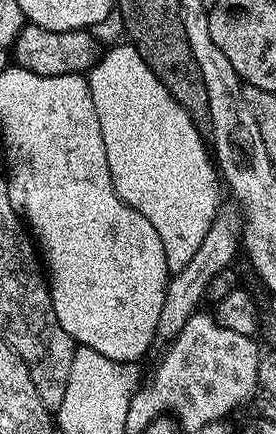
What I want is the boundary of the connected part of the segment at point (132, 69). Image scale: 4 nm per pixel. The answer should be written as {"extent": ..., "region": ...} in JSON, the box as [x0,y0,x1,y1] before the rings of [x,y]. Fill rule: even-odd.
{"extent":[88,46,220,273],"region":[[[134,46],[114,47],[107,55],[105,52],[95,67],[90,68],[88,82],[116,193],[132,209],[152,221],[152,229],[156,229],[164,241],[168,269],[172,273],[184,269],[184,265],[192,261],[192,253],[200,249],[200,241],[204,241],[204,233],[208,233],[220,206],[220,172],[208,150],[207,140]]]}

